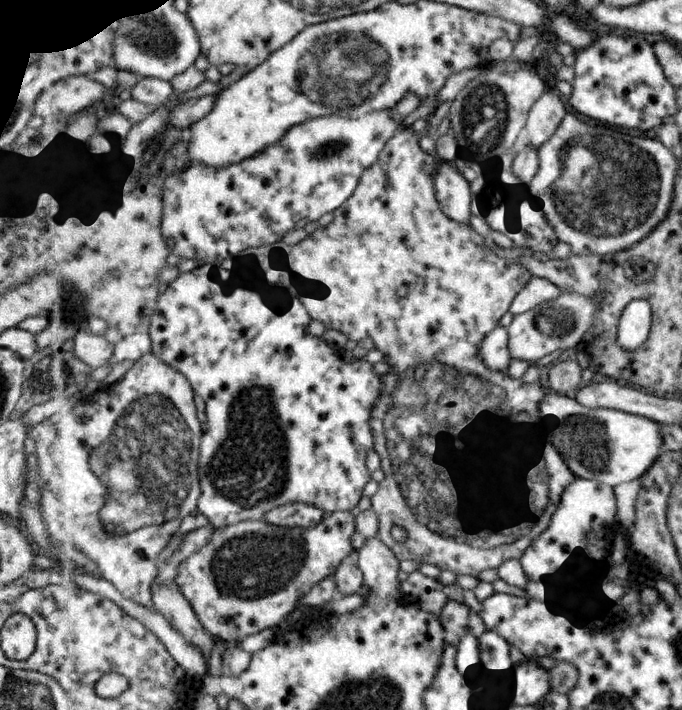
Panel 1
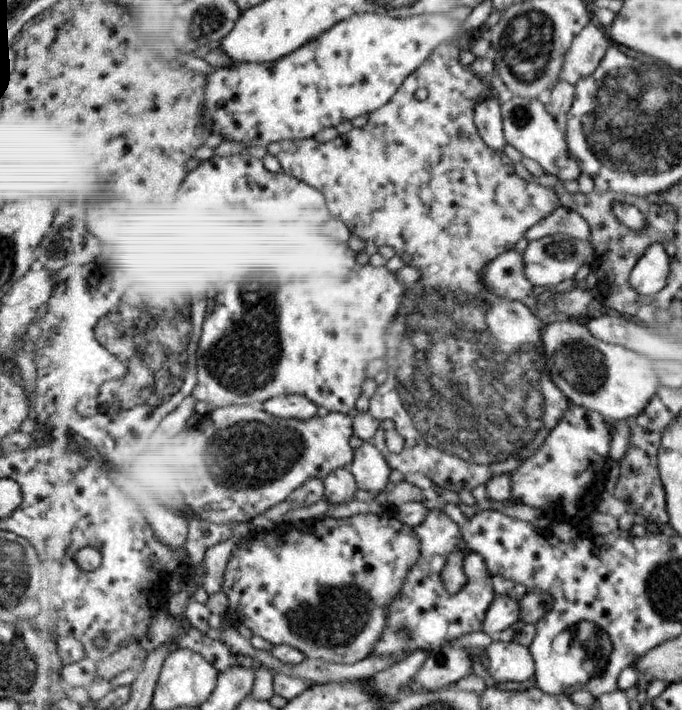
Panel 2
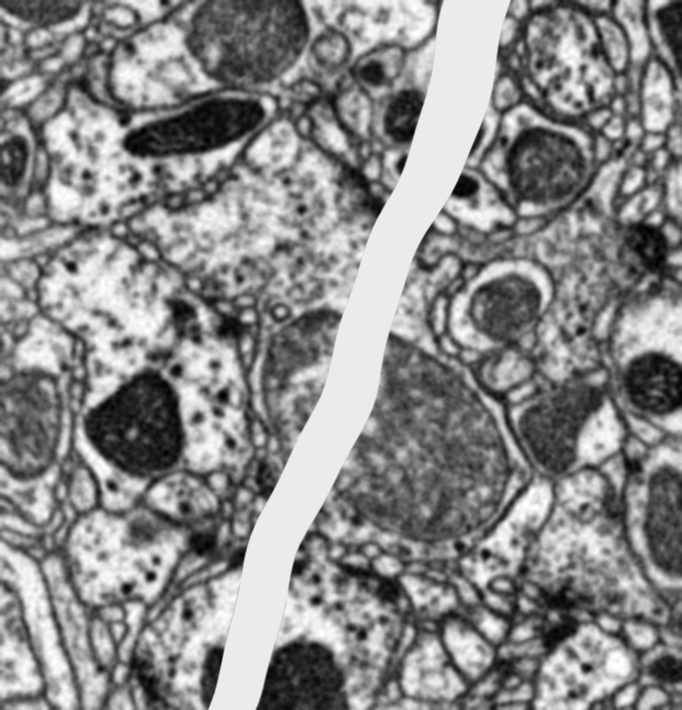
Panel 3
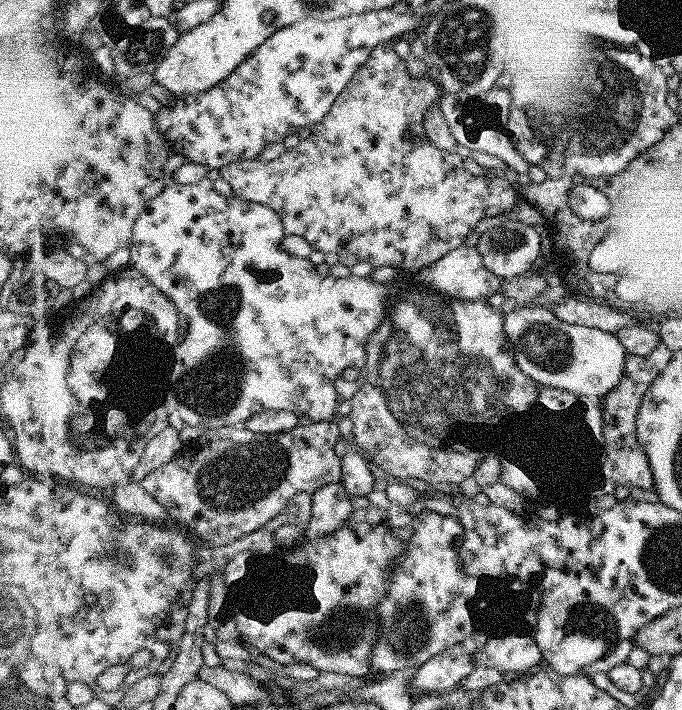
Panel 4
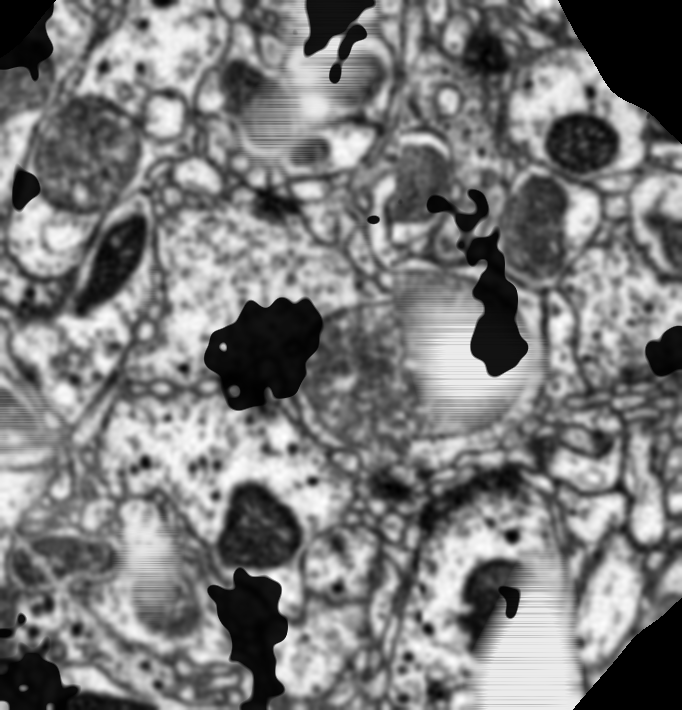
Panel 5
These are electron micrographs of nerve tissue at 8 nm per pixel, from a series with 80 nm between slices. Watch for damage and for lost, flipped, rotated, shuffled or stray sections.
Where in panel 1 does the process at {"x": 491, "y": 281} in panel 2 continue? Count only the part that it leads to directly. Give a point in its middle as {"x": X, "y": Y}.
{"x": 496, "y": 352}

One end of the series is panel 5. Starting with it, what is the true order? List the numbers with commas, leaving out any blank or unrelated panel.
5, 3, 1, 2, 4

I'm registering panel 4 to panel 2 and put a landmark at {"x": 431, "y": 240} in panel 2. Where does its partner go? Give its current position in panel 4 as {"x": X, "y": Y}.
{"x": 391, "y": 243}

